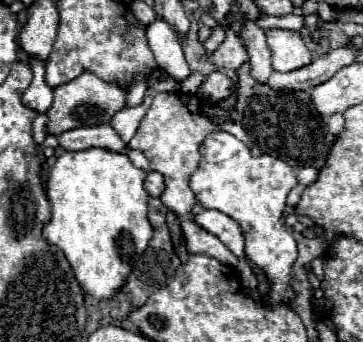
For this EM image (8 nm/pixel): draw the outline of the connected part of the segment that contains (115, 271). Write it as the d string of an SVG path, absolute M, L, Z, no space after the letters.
M92 147L84 151L64 151L48 177L46 195L52 207L52 219L44 227L44 239L50 245L56 245L66 255L80 287L96 297L108 299L124 285L126 275L130 273L136 257L144 253L152 237L152 227L148 223L148 193L144 189L146 171L134 167L124 153L116 153L102 147Z

